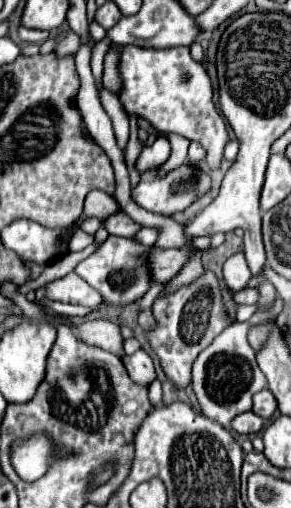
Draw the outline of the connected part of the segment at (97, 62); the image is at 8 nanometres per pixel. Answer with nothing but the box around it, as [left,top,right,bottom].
[91,37,112,92]

